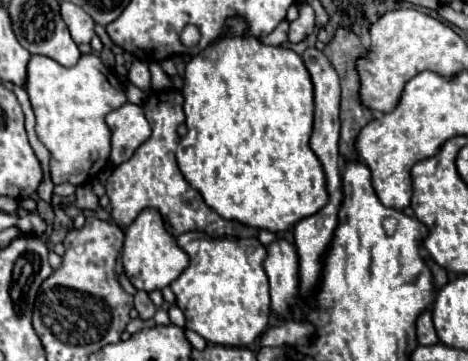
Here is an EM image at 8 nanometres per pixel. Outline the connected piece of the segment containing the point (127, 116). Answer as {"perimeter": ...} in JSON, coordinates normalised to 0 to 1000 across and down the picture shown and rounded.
{"perimeter":[[[265,285],[261,296],[226,319],[226,346],[239,363],[239,418],[235,452],[252,463],[274,446],[282,424],[321,380],[321,346],[303,313],[299,291]]]}

